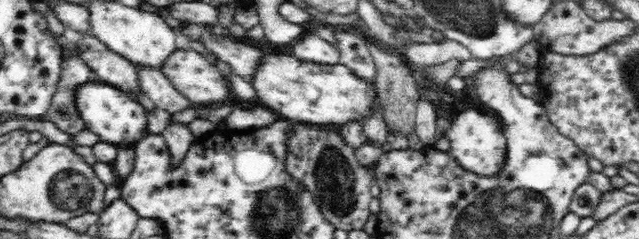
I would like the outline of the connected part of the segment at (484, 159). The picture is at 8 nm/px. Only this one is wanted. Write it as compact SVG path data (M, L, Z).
M483 107L479 110L474 108L459 111L449 120L451 125L447 129L447 136L450 140L450 151L458 163L480 175L493 175L495 171L499 171L507 151L505 135L496 115L488 115L487 108Z

